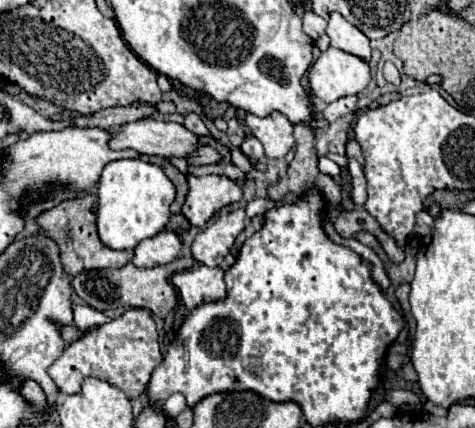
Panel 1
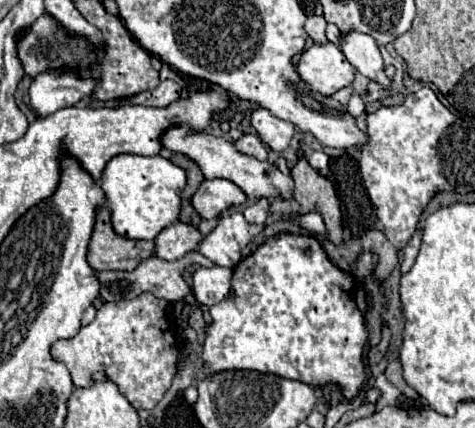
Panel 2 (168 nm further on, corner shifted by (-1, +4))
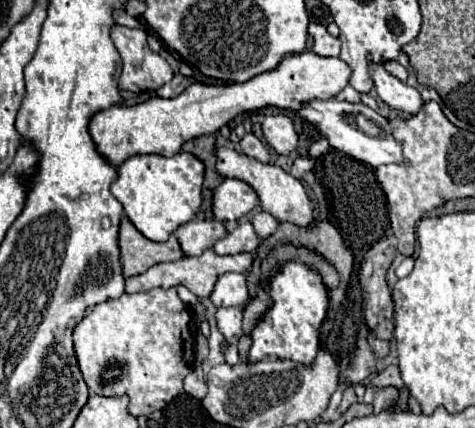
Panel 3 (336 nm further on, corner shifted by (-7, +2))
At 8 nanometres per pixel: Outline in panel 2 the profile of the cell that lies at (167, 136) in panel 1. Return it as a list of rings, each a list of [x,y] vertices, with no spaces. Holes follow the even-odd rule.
[[[179,125],[179,127],[171,127],[169,131],[163,133],[161,137],[163,141],[163,147],[165,149],[171,149],[175,153],[183,153],[187,155],[189,159],[193,159],[205,179],[215,179],[215,177],[221,177],[221,179],[229,179],[233,181],[237,187],[241,187],[249,199],[269,199],[273,201],[275,197],[283,197],[283,199],[291,199],[293,197],[293,179],[289,175],[283,175],[273,163],[269,161],[257,161],[255,157],[249,157],[249,155],[243,155],[235,149],[233,143],[225,141],[223,137],[213,137],[209,133],[189,133],[187,127]]]

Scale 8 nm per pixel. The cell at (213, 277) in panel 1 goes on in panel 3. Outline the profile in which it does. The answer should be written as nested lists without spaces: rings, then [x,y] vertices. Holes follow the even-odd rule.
[[[223,273],[217,277],[215,289],[211,293],[215,307],[245,307],[249,301],[247,279],[243,273]]]

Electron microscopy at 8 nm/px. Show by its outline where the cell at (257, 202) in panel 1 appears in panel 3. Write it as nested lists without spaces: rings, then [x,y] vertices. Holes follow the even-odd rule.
[[[259,211],[255,217],[253,217],[253,227],[255,227],[255,231],[257,231],[257,235],[261,239],[267,237],[267,235],[271,235],[271,233],[275,232],[279,223],[278,221],[265,211]]]

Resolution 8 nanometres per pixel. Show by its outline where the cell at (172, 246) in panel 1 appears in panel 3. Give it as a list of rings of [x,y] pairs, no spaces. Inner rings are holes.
[[[189,221],[185,225],[181,225],[175,231],[181,251],[185,253],[185,257],[193,257],[193,255],[201,255],[205,249],[213,247],[215,241],[223,239],[223,235],[227,235],[225,225],[221,221]]]

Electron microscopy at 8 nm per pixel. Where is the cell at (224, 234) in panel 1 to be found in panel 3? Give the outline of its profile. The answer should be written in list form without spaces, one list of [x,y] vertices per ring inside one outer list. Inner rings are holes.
[[[249,221],[239,223],[233,231],[229,231],[223,239],[213,245],[217,255],[237,255],[237,253],[251,253],[259,245],[259,235],[255,233]]]

